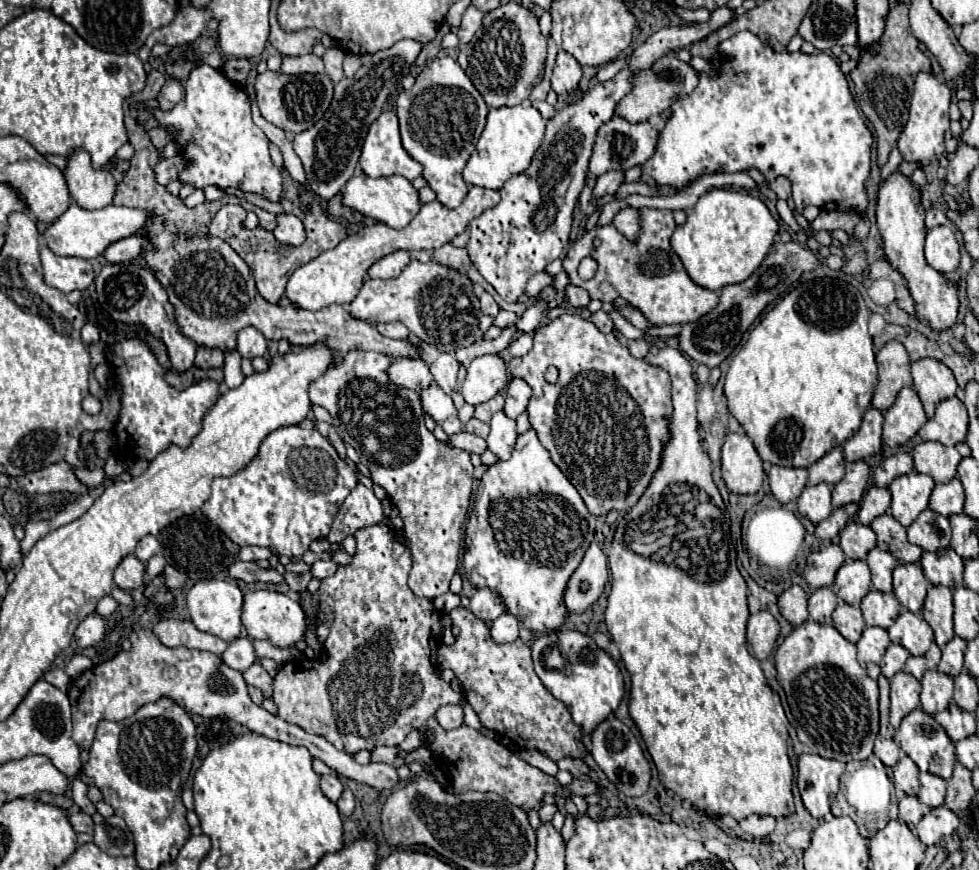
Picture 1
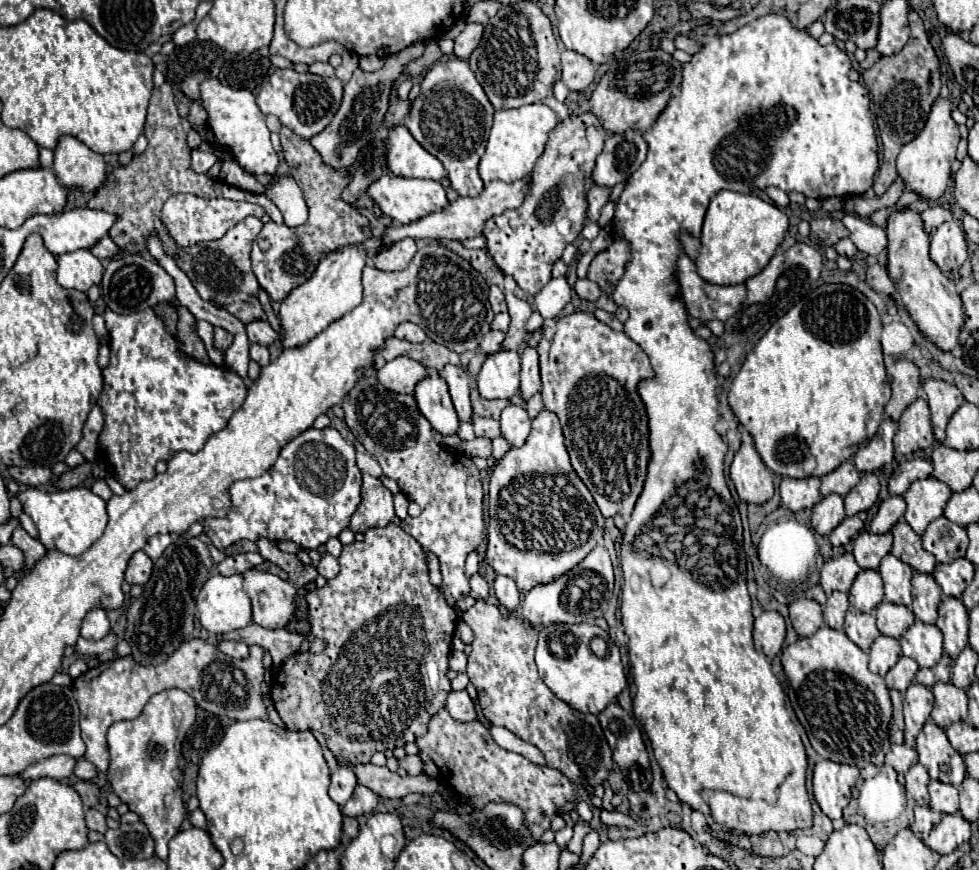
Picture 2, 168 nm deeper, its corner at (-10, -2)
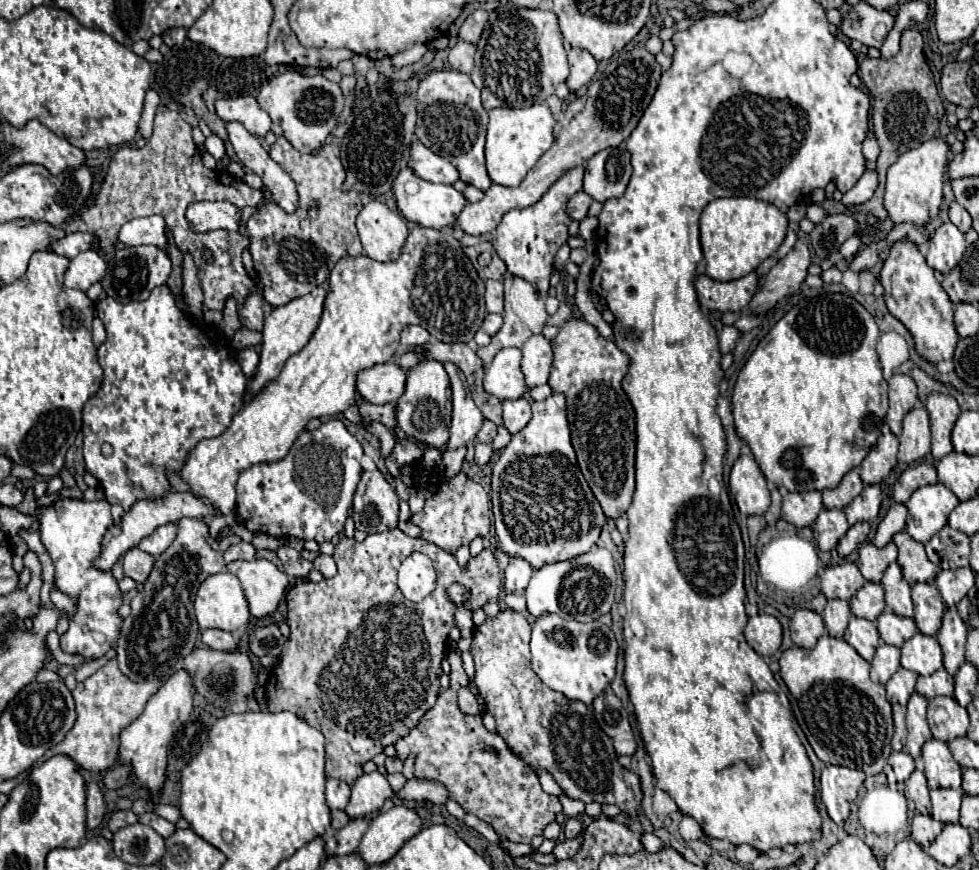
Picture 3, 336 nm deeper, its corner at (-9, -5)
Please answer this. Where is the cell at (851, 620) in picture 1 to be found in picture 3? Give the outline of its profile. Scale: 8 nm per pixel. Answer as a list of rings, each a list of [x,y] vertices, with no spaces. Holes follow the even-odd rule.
[[[850,617],[850,623],[848,623],[848,629],[844,633],[844,639],[866,659],[866,661],[872,661],[874,657],[874,651],[880,643],[880,635],[878,635],[878,629],[872,621],[868,619],[862,619],[862,617]]]

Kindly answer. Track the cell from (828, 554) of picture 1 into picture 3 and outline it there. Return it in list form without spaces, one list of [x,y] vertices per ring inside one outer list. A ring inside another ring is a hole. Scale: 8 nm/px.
[[[852,561],[826,567],[820,577],[820,589],[828,599],[850,599],[864,583],[866,579]]]

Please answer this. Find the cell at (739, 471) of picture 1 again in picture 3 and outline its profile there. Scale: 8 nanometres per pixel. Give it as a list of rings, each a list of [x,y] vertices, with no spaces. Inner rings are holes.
[[[738,457],[730,471],[728,485],[742,515],[764,515],[770,507],[768,483],[754,457]]]

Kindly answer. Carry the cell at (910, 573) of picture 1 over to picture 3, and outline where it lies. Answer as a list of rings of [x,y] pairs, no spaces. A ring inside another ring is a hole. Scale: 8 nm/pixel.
[[[916,583],[912,585],[912,601],[914,601],[914,621],[918,629],[924,635],[936,635],[944,613],[940,591],[932,583]]]

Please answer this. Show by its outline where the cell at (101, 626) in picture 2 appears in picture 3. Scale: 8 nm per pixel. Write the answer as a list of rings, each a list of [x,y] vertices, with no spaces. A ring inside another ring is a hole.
[[[58,499],[54,505],[42,509],[40,517],[40,541],[48,549],[54,565],[56,565],[56,579],[54,585],[62,589],[64,593],[78,599],[78,613],[70,621],[68,631],[60,637],[60,647],[66,653],[80,653],[86,659],[96,659],[104,655],[112,643],[118,639],[122,619],[118,617],[118,607],[122,605],[122,593],[118,589],[118,581],[112,577],[112,573],[102,573],[92,569],[92,561],[96,559],[96,553],[100,553],[100,541],[106,533],[106,529],[112,525],[110,515],[110,503],[108,501],[84,501],[84,499]]]

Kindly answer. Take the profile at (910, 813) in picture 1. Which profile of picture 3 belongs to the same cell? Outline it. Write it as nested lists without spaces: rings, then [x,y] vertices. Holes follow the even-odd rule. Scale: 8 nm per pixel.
[[[916,813],[912,819],[912,839],[926,849],[936,839],[936,835],[942,831],[942,827],[944,825],[940,821],[932,819],[930,815]]]

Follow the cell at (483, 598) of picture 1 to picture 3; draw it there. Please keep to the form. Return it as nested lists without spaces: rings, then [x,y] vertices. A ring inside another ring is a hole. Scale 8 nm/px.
[[[512,559],[510,565],[504,571],[504,591],[514,593],[514,591],[524,591],[528,581],[532,577],[532,569],[528,563],[522,563],[522,559]]]

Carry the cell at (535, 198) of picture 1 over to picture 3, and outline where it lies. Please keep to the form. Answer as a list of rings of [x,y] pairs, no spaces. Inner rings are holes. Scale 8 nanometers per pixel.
[[[578,165],[570,171],[566,171],[544,195],[538,203],[526,207],[526,209],[514,209],[508,211],[500,225],[490,233],[492,245],[498,253],[498,257],[506,263],[508,271],[524,281],[528,281],[542,297],[548,295],[550,289],[550,273],[556,251],[568,241],[568,225],[572,219],[566,213],[568,199],[582,191],[582,179],[584,179],[584,165]]]

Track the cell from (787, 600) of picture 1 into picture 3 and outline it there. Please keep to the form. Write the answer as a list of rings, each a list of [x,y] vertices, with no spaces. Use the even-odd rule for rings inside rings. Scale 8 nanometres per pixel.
[[[798,609],[790,617],[790,633],[792,633],[792,641],[798,647],[810,649],[814,647],[818,637],[824,633],[824,621],[818,613],[810,609]]]

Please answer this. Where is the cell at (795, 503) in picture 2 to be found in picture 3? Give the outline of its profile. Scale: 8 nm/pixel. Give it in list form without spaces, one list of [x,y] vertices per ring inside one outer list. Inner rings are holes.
[[[808,491],[808,493],[784,493],[782,497],[782,515],[796,527],[810,527],[814,525],[818,513],[822,509],[822,493]]]

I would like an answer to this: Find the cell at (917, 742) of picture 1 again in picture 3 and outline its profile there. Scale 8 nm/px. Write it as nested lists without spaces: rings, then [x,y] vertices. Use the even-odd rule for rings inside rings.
[[[934,737],[926,741],[922,747],[922,759],[924,759],[924,773],[930,789],[938,789],[938,787],[960,789],[962,767],[954,761],[944,741],[938,741]]]

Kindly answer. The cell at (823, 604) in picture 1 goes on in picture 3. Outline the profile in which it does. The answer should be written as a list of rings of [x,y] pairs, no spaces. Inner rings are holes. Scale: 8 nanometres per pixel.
[[[830,599],[824,613],[822,613],[824,625],[832,637],[842,637],[846,631],[846,623],[850,619],[850,605],[844,599]]]

